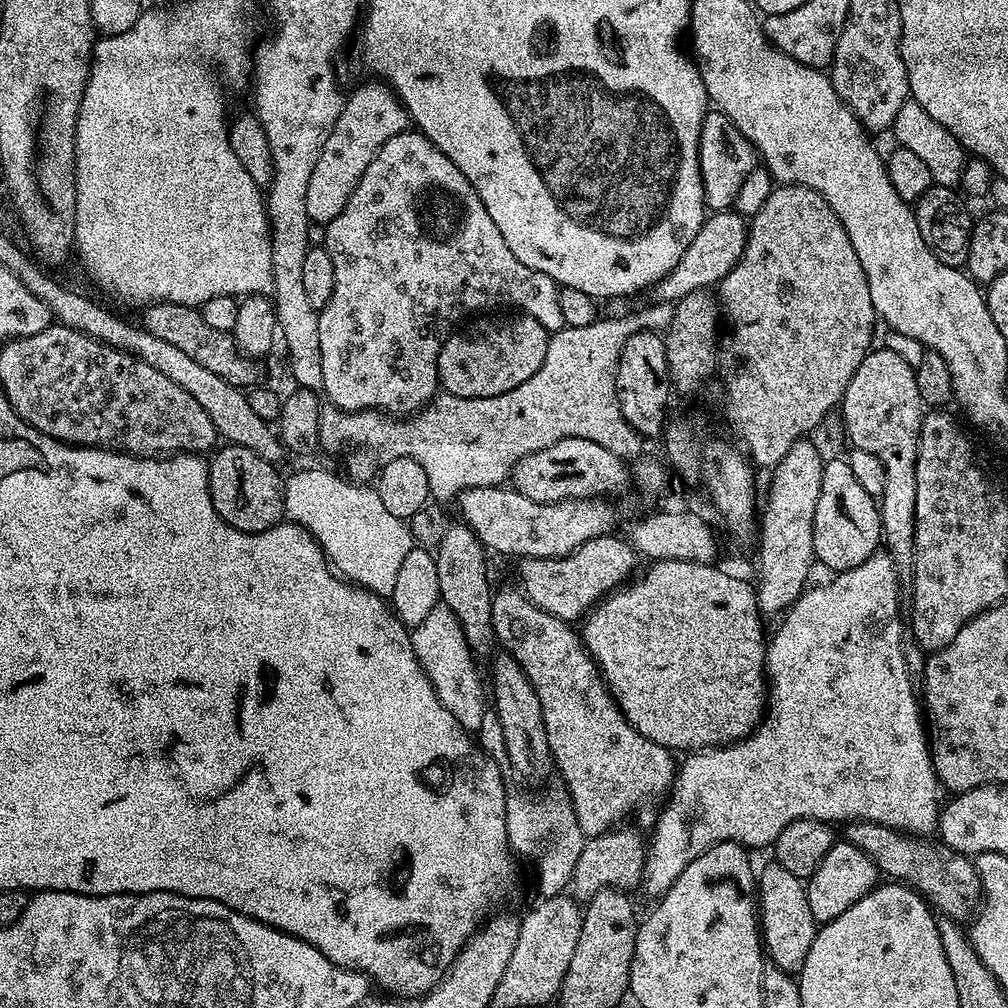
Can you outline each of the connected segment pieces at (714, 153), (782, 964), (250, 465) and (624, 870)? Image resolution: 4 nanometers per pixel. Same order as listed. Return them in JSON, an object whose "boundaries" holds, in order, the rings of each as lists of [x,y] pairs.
{"boundaries":[[[[718,110],[704,113],[698,146],[698,162],[702,174],[704,203],[713,213],[724,212],[735,205],[738,186],[746,182],[746,174],[750,174],[758,167],[756,147],[740,133],[734,122],[730,122],[730,118],[726,118],[726,114]]],[[[769,862],[758,872],[758,925],[762,933],[762,946],[771,963],[784,972],[800,973],[806,954],[810,954],[818,925],[814,914],[810,914],[805,881],[775,862]]],[[[237,444],[222,448],[208,464],[208,485],[214,510],[218,510],[227,524],[243,532],[264,532],[281,523],[285,519],[284,480],[276,473],[277,465],[266,462],[254,454],[254,450],[246,450]]],[[[617,826],[608,829],[601,836],[589,836],[582,846],[582,854],[578,854],[578,862],[574,866],[574,874],[570,892],[577,901],[587,902],[598,890],[619,888],[632,890],[641,883],[644,875],[644,858],[646,855],[645,837],[640,837],[628,826]]]]}

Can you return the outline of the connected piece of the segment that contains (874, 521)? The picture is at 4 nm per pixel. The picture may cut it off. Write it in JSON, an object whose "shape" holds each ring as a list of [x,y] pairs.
{"shape":[[[829,459],[822,470],[822,491],[814,510],[814,550],[816,560],[832,568],[833,573],[862,566],[866,558],[878,551],[882,544],[880,510],[877,497],[862,490],[858,478],[850,471],[847,459]]]}

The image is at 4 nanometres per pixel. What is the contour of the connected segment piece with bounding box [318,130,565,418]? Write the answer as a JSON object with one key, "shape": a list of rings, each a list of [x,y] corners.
{"shape":[[[409,130],[402,134],[394,134],[382,150],[366,166],[366,174],[362,174],[362,182],[350,194],[350,202],[346,202],[346,210],[338,214],[326,226],[325,242],[330,259],[334,262],[334,294],[330,294],[330,302],[319,309],[318,312],[318,346],[320,347],[320,373],[322,374],[322,391],[328,395],[328,400],[333,409],[341,412],[366,412],[375,410],[387,412],[393,416],[407,418],[420,411],[429,400],[433,399],[438,392],[438,354],[440,346],[452,335],[454,329],[461,323],[463,316],[471,312],[480,312],[483,308],[496,308],[499,304],[505,304],[508,310],[519,310],[521,313],[533,316],[549,334],[565,327],[562,318],[562,309],[558,303],[560,285],[541,272],[530,270],[530,266],[522,266],[510,246],[506,246],[506,238],[502,238],[502,230],[494,226],[490,214],[486,214],[486,206],[482,206],[482,198],[470,186],[466,174],[454,166],[434,142],[430,142],[424,133],[419,130]]]}

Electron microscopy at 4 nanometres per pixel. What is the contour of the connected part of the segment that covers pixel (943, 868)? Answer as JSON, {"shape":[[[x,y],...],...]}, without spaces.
{"shape":[[[857,820],[847,825],[847,843],[858,846],[875,862],[885,877],[907,882],[943,916],[957,922],[968,922],[979,912],[982,903],[980,875],[975,863],[961,852],[955,852],[942,842],[928,844],[923,836],[910,836],[897,828],[887,828],[869,820]]]}

